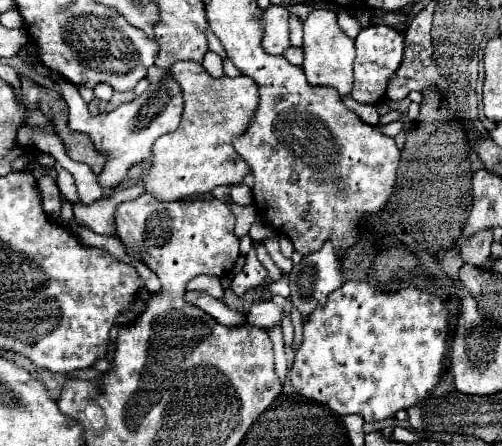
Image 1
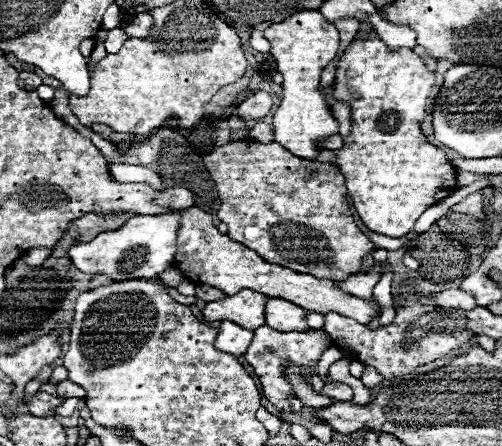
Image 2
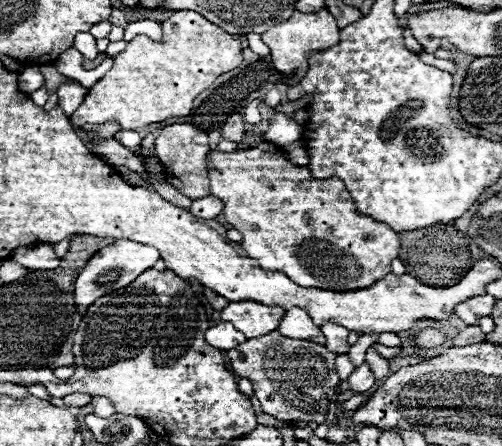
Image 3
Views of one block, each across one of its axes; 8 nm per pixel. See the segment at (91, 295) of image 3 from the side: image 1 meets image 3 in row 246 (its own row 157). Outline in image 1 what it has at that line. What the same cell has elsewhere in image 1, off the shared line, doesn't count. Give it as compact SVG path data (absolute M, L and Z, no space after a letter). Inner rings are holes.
M166 78L162 82L152 84L142 96L138 96L134 102L118 106L110 114L102 116L91 116L88 111L88 104L82 99L78 92L72 92L72 84L64 80L56 80L56 84L62 88L62 98L68 104L68 126L74 132L90 136L94 148L106 158L106 164L102 172L98 174L98 184L102 190L116 190L124 180L128 180L128 172L134 166L144 166L152 160L152 146L154 142L168 134L174 132L180 124L182 116L182 90L178 82L172 78Z

